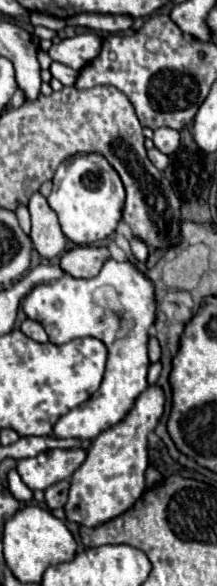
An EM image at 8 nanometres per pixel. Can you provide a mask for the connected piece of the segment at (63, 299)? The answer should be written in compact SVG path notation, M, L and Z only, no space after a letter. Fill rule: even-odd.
M108 258L98 276L90 280L74 280L74 286L71 286L71 279L65 278L67 275L34 286L34 290L24 298L22 310L28 318L38 320L44 326L50 342L54 344L64 344L80 336L92 336L102 340L108 348L108 362L100 388L92 394L92 398L70 410L54 426L56 438L90 440L102 430L118 424L134 406L138 394L148 386L146 374L150 362L146 352L150 328L156 324L156 296L154 282L128 260L118 262Z

